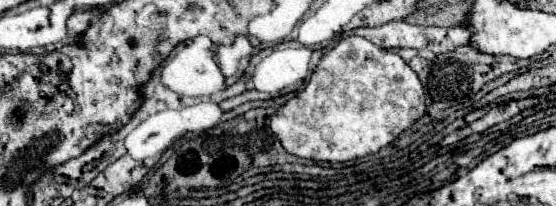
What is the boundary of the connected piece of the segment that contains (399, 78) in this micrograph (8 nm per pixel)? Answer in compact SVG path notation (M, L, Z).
M347 36L335 48L321 56L309 84L297 96L289 98L271 118L271 130L281 140L289 154L327 160L347 162L367 154L379 152L391 144L403 130L417 122L425 114L425 94L417 74L403 62L403 58L391 50L379 48L361 36Z

